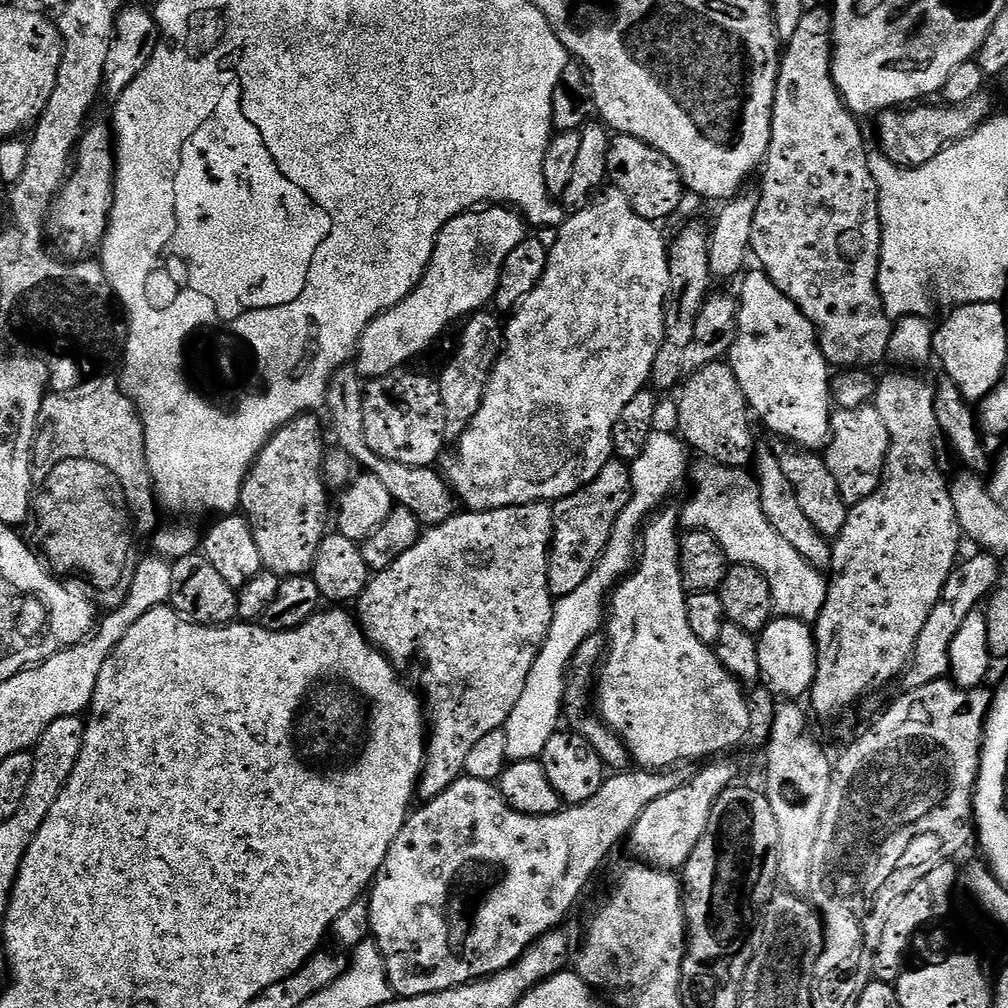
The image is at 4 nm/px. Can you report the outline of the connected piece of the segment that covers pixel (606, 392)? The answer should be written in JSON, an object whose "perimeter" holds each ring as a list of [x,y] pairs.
{"perimeter":[[[611,186],[605,187],[603,191],[597,195],[592,203],[586,205],[582,210],[571,213],[567,220],[559,228],[558,240],[548,249],[548,261],[546,262],[546,274],[542,274],[542,282],[538,282],[538,286],[534,286],[534,290],[528,296],[525,296],[519,304],[516,305],[512,316],[506,320],[504,329],[504,349],[500,352],[500,357],[496,360],[496,368],[492,371],[492,377],[488,380],[486,386],[486,394],[482,398],[482,406],[478,410],[478,414],[474,414],[472,423],[460,436],[456,448],[456,460],[452,460],[448,464],[448,472],[446,471],[446,479],[452,485],[452,491],[458,497],[459,503],[463,505],[469,512],[485,512],[486,510],[498,510],[499,508],[509,508],[510,506],[518,506],[519,504],[539,504],[541,502],[555,502],[563,496],[574,494],[582,487],[588,484],[602,470],[602,466],[606,466],[606,462],[613,459],[612,450],[612,431],[614,430],[614,422],[618,422],[618,414],[622,414],[623,408],[630,402],[630,398],[634,398],[634,394],[645,391],[646,385],[649,383],[652,374],[652,363],[654,358],[658,358],[658,346],[662,346],[664,341],[664,308],[668,305],[668,287],[670,286],[670,266],[668,262],[668,245],[669,241],[664,240],[664,236],[659,232],[657,225],[653,221],[642,218],[638,214],[634,214],[634,206],[630,206],[630,202],[626,202],[626,194],[622,194],[622,190]]]}

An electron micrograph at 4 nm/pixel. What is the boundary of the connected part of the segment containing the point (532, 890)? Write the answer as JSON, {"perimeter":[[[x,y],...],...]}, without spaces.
{"perimeter":[[[629,770],[609,775],[605,779],[602,790],[594,794],[581,804],[565,807],[558,814],[549,816],[531,816],[514,810],[502,798],[499,787],[493,781],[479,780],[469,776],[461,776],[453,784],[440,794],[438,798],[421,803],[409,815],[408,821],[398,830],[398,838],[390,842],[390,850],[386,850],[386,858],[378,870],[375,880],[372,881],[370,897],[368,900],[368,926],[374,943],[380,948],[384,956],[384,965],[388,971],[388,981],[393,993],[397,997],[421,996],[422,994],[434,994],[442,990],[457,988],[463,984],[470,984],[475,980],[482,980],[495,975],[496,972],[504,972],[516,960],[524,956],[524,952],[533,944],[544,939],[549,932],[559,929],[560,924],[568,916],[568,911],[576,904],[576,899],[584,892],[588,879],[604,864],[604,859],[616,848],[620,839],[627,837],[632,828],[638,822],[638,818],[650,806],[650,802],[658,802],[666,794],[678,790],[686,783],[686,776],[680,770]]]}

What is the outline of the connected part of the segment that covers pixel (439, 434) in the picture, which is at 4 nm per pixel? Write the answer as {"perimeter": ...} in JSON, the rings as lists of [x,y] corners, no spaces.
{"perimeter":[[[408,371],[391,372],[367,381],[362,410],[362,418],[366,418],[366,446],[390,462],[402,462],[402,466],[411,468],[431,468],[446,447],[446,406],[442,406],[440,381],[435,375]]]}

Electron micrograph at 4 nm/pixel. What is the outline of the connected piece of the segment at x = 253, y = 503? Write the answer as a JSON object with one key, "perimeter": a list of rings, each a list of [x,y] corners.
{"perimeter":[[[316,414],[298,416],[281,428],[252,465],[240,492],[242,515],[254,534],[254,542],[258,542],[263,571],[281,578],[311,573],[318,558],[318,546],[322,546],[330,528],[330,488],[325,480],[326,428],[320,425],[318,417]]]}

